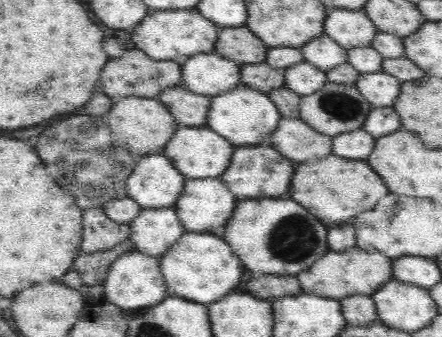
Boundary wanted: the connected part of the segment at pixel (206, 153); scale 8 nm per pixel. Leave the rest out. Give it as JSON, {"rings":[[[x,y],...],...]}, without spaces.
{"rings":[[[178,127],[176,133],[166,143],[162,153],[173,166],[190,179],[218,177],[230,165],[235,145],[208,127]]]}

